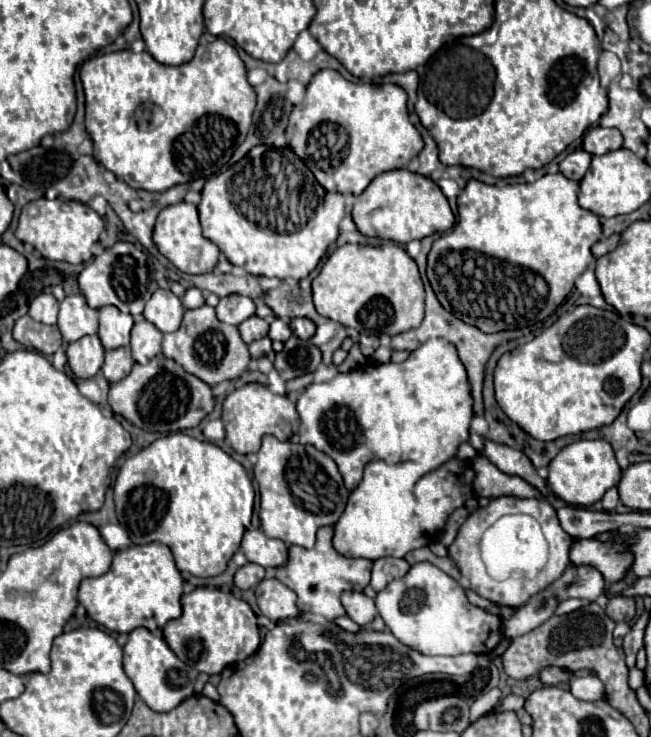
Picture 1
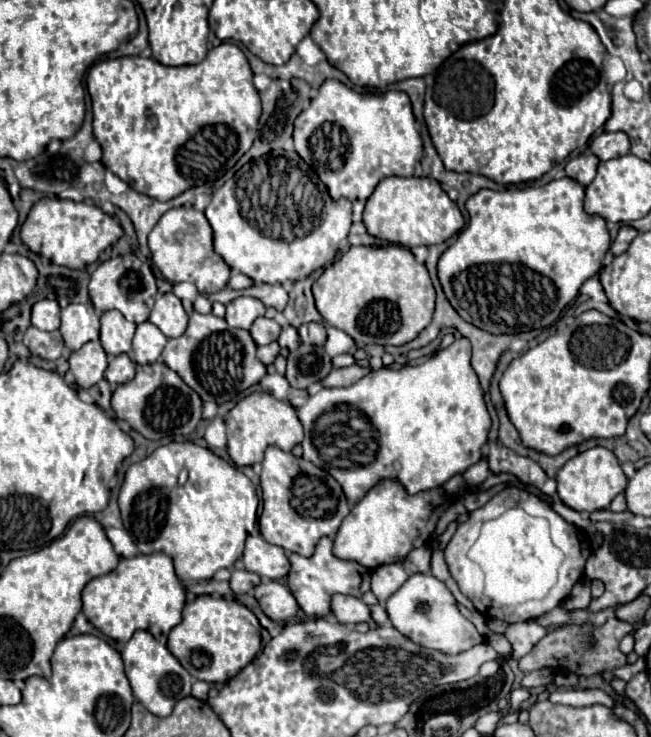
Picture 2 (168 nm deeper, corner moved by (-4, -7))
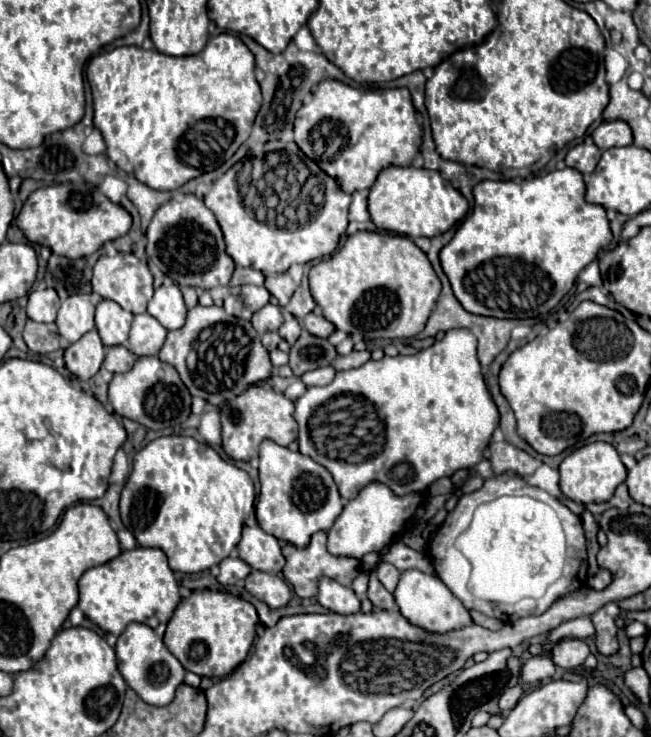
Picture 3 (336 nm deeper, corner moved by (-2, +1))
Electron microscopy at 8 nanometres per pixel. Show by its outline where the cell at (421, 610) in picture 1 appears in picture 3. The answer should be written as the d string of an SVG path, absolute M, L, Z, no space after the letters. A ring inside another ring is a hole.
M405 570L401 574L401 580L399 580L393 596L395 596L395 602L401 610L401 614L411 624L417 624L419 628L425 628L427 632L449 632L453 628L463 628L463 626L473 624L473 620L469 616L469 610L433 574L425 574L421 570Z

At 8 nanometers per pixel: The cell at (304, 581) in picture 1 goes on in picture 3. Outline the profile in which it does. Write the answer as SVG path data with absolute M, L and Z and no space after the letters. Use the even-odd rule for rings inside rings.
M317 532L311 536L311 542L307 548L295 548L293 544L283 546L283 556L287 560L285 568L283 568L283 576L291 582L293 590L297 596L301 598L311 598L317 594L317 582L321 576L329 576L333 580L337 580L339 584L351 586L351 582L355 580L355 576L361 572L361 562L355 558L347 558L347 556L333 556L327 552L325 548L327 544L327 534L325 532Z

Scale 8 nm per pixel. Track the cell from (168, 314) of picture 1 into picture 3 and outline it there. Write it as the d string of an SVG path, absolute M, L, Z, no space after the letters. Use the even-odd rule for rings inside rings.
M163 284L155 290L147 312L157 318L167 330L177 330L185 324L187 308L177 284Z

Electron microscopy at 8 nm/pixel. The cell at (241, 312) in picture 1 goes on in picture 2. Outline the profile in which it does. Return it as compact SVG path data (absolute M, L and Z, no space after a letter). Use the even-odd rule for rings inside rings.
M239 296L227 304L225 322L231 328L249 328L255 322L255 318L259 318L263 314L265 314L265 306L261 304L261 300L255 300L249 296Z

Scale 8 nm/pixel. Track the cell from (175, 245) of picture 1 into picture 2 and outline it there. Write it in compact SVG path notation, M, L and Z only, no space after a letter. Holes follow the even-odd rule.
M181 206L165 212L163 220L159 220L159 224L155 224L151 230L149 248L151 260L171 282L191 282L201 294L213 294L227 286L231 270L227 268L225 260L213 252L213 230L205 214L197 212L195 208Z

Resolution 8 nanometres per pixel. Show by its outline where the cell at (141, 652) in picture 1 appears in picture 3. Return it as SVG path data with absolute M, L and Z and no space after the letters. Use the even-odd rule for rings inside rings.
M131 622L125 628L125 632L119 636L115 644L115 654L117 654L117 666L121 676L137 692L137 696L141 696L141 700L153 706L165 706L173 700L177 686L183 682L185 668L165 648L161 637L157 636L147 624Z

